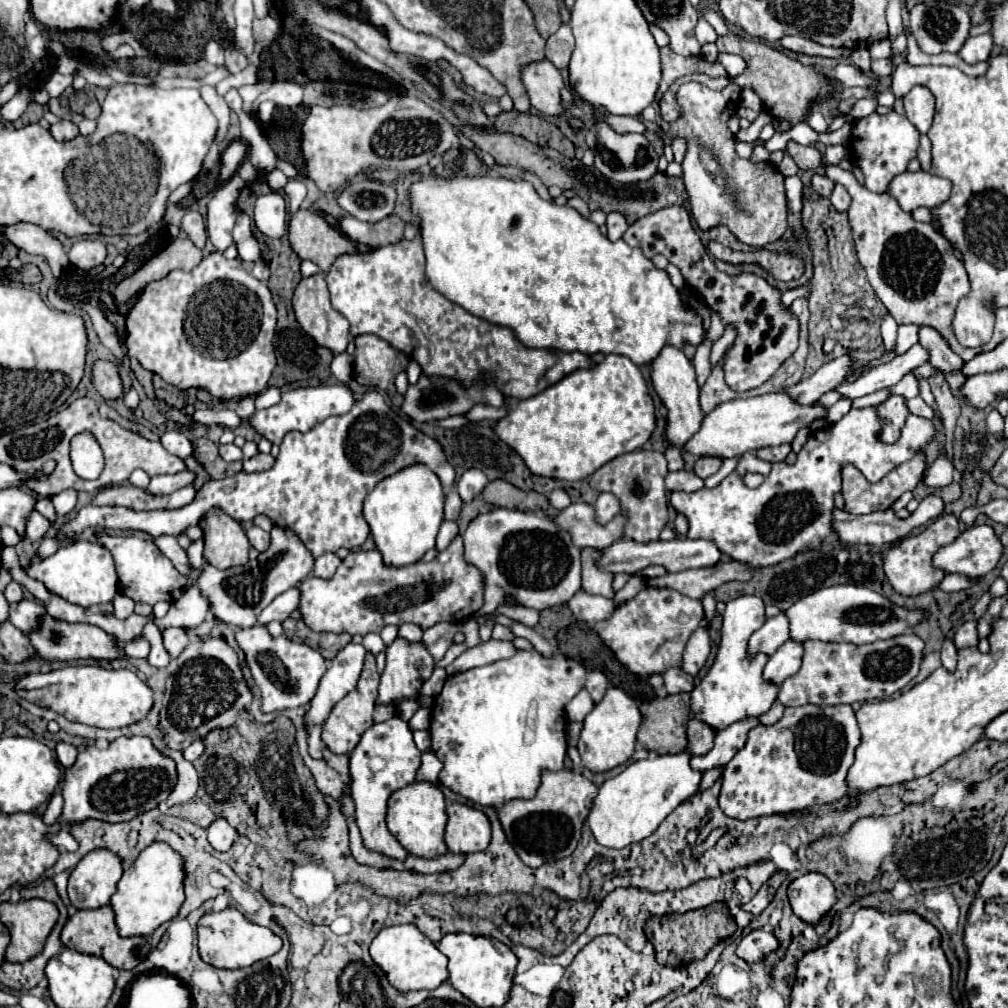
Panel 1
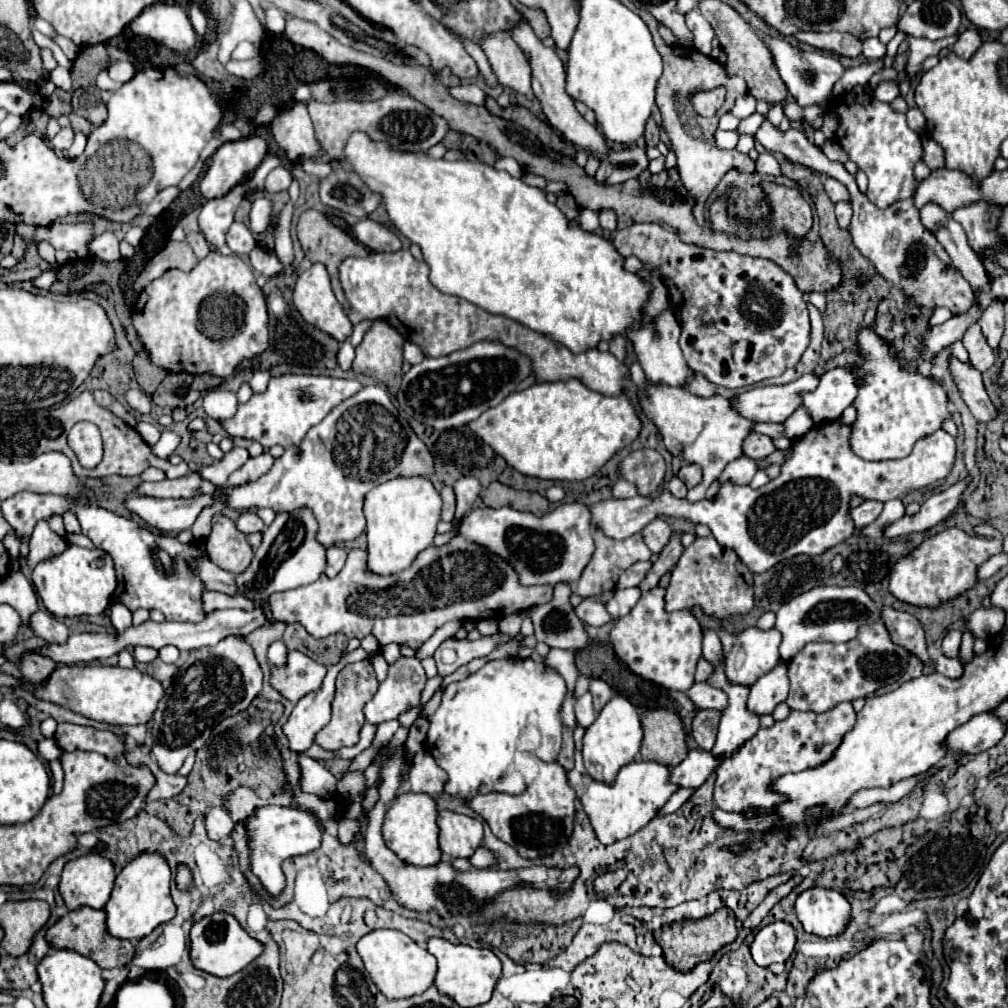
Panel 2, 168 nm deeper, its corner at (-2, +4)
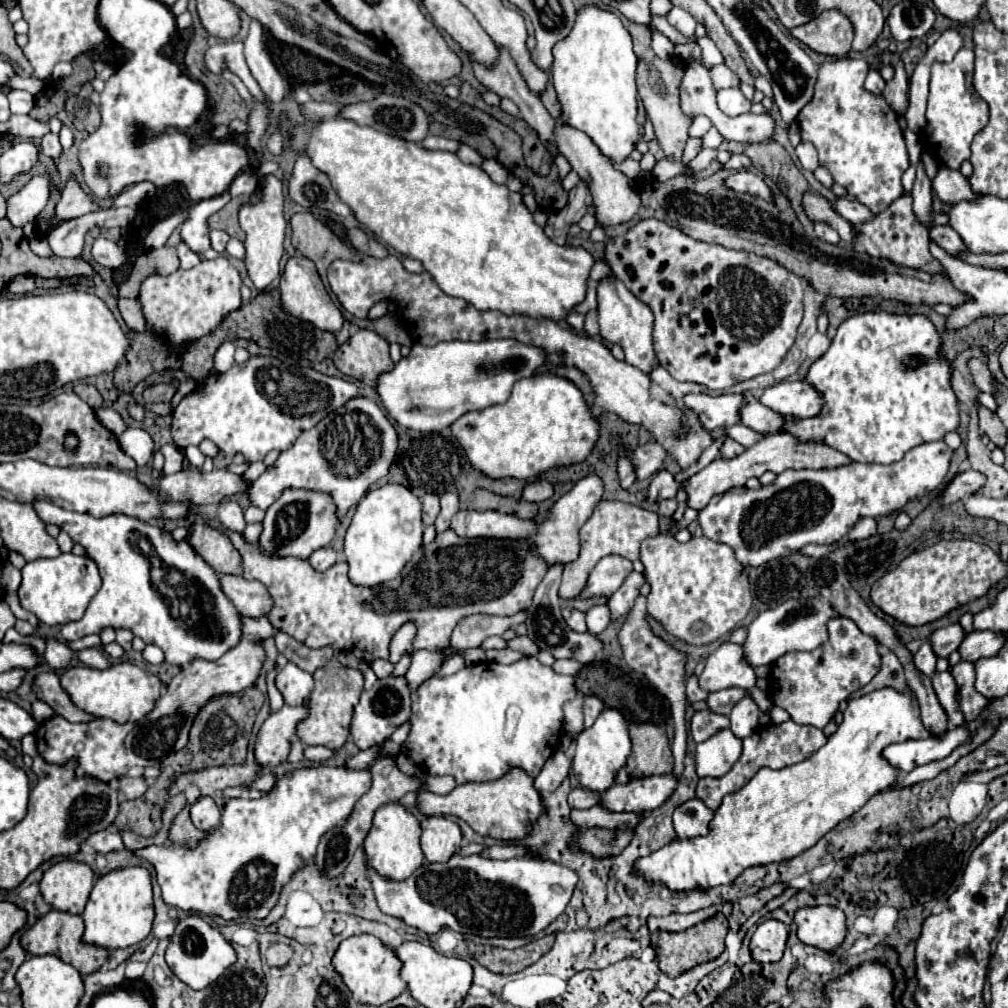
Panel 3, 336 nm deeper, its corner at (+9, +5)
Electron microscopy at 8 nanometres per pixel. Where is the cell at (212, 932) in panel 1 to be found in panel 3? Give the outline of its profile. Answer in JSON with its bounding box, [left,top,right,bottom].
[166,914,236,990]

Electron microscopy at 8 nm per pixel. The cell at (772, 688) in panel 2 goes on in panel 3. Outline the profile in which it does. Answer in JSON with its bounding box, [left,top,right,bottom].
[728,698,760,738]

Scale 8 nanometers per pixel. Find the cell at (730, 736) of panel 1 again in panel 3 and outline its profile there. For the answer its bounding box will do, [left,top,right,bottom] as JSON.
[600,774,678,812]

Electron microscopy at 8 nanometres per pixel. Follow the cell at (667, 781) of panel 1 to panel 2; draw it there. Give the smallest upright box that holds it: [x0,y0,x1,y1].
[581,761,679,845]

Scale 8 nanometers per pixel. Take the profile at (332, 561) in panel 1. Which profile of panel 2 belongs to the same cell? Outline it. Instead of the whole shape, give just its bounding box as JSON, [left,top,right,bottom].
[325,547,347,577]

